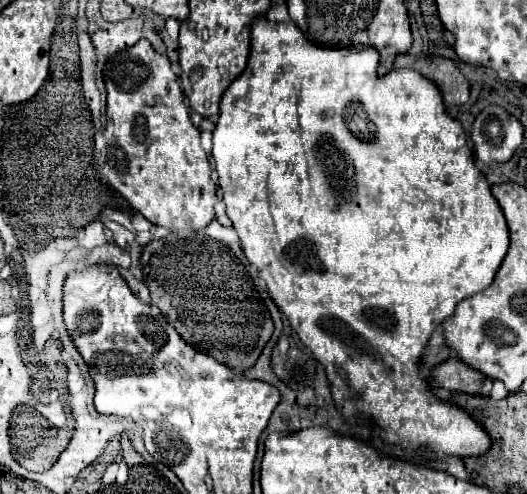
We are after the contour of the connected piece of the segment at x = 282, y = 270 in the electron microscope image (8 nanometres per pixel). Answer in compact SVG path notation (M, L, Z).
M264 16L252 20L248 66L222 94L220 118L212 132L212 158L216 160L222 200L246 258L258 268L258 276L266 282L272 300L288 316L290 326L298 332L304 346L312 350L326 368L334 400L350 424L356 424L356 416L364 414L382 430L384 440L402 446L408 456L416 456L420 446L456 458L480 456L490 448L490 436L486 436L486 430L480 424L474 424L466 412L432 396L430 380L420 376L420 354L432 332L454 314L460 300L478 294L492 284L496 268L502 264L508 250L506 220L490 192L490 184L476 168L468 136L462 126L446 114L438 88L414 70L390 70L384 76L376 76L376 60L378 52L372 48L350 46L328 50L314 46L302 36L294 22L268 22Z

